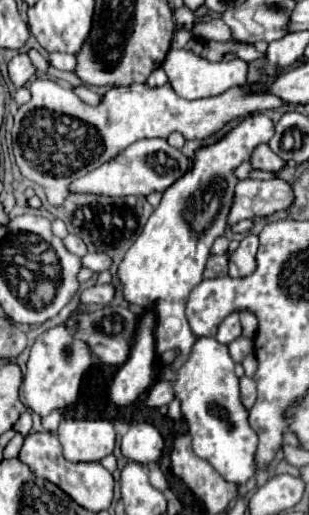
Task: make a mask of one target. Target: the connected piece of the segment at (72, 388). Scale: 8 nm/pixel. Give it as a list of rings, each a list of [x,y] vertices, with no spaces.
[[[57,325],[51,331],[43,333],[35,345],[31,347],[31,355],[27,361],[27,373],[23,379],[23,401],[25,405],[45,417],[53,409],[67,407],[77,401],[79,397],[79,385],[83,379],[83,373],[95,363],[95,357],[89,353],[89,349],[77,341],[73,341],[71,333]]]

